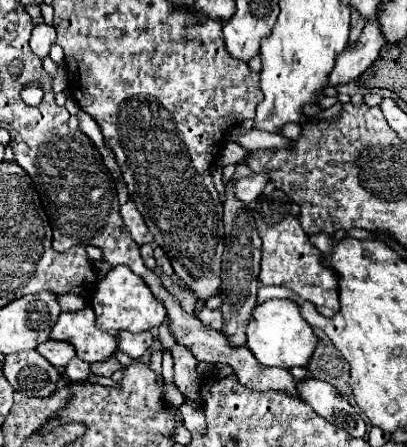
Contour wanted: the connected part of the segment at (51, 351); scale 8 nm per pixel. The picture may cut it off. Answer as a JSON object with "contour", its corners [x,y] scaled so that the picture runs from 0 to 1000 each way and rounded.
{"contour":[[[133,758],[93,772],[88,785],[93,785],[103,799],[113,799],[133,821],[157,821],[157,817],[167,817],[167,808],[187,794],[187,790],[182,790],[182,776],[177,776],[172,767],[162,767],[162,763],[133,763]]]}

